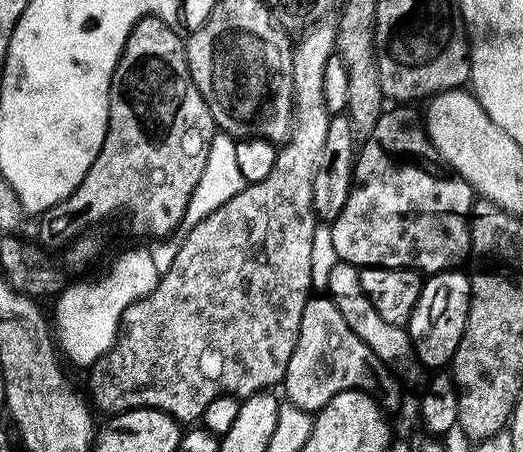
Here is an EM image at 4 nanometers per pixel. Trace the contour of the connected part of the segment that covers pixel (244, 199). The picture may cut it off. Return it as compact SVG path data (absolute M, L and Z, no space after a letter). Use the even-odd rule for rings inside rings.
M331 19L317 24L313 32L309 32L302 38L301 44L296 45L293 53L293 114L291 117L291 131L289 139L277 153L277 165L271 174L263 182L250 184L241 191L238 196L231 198L227 206L223 206L207 218L207 222L201 222L195 226L180 241L181 249L175 258L175 264L167 274L161 277L157 283L157 289L147 298L135 302L121 320L121 335L117 338L117 345L104 356L99 363L93 365L89 376L89 396L92 407L98 413L106 412L106 417L122 416L124 412L134 412L150 408L174 416L182 425L189 426L200 421L205 415L207 406L224 396L233 396L244 402L261 392L277 390L285 383L287 366L291 366L291 354L295 354L295 346L299 346L299 330L303 326L303 310L307 310L311 297L314 295L311 282L311 254L315 247L315 230L319 226L317 216L313 213L313 187L315 186L315 174L319 170L319 158L323 158L323 150L327 144L327 130L331 119L330 112L325 106L325 71L329 61L334 59L337 50L337 25Z

